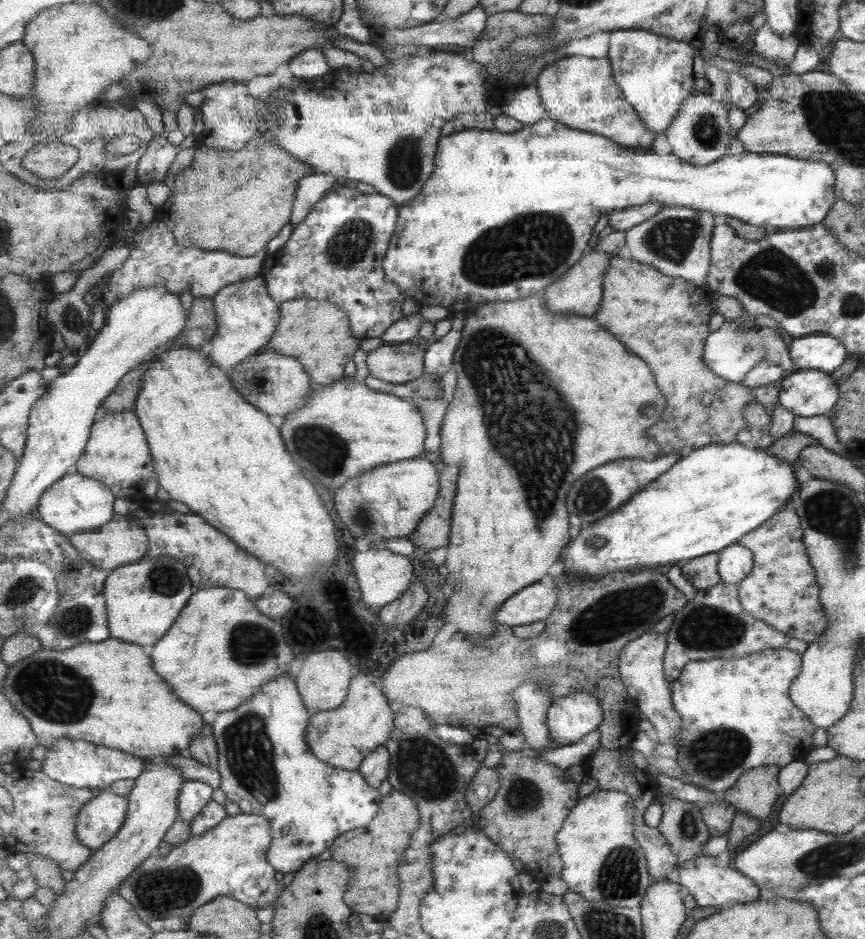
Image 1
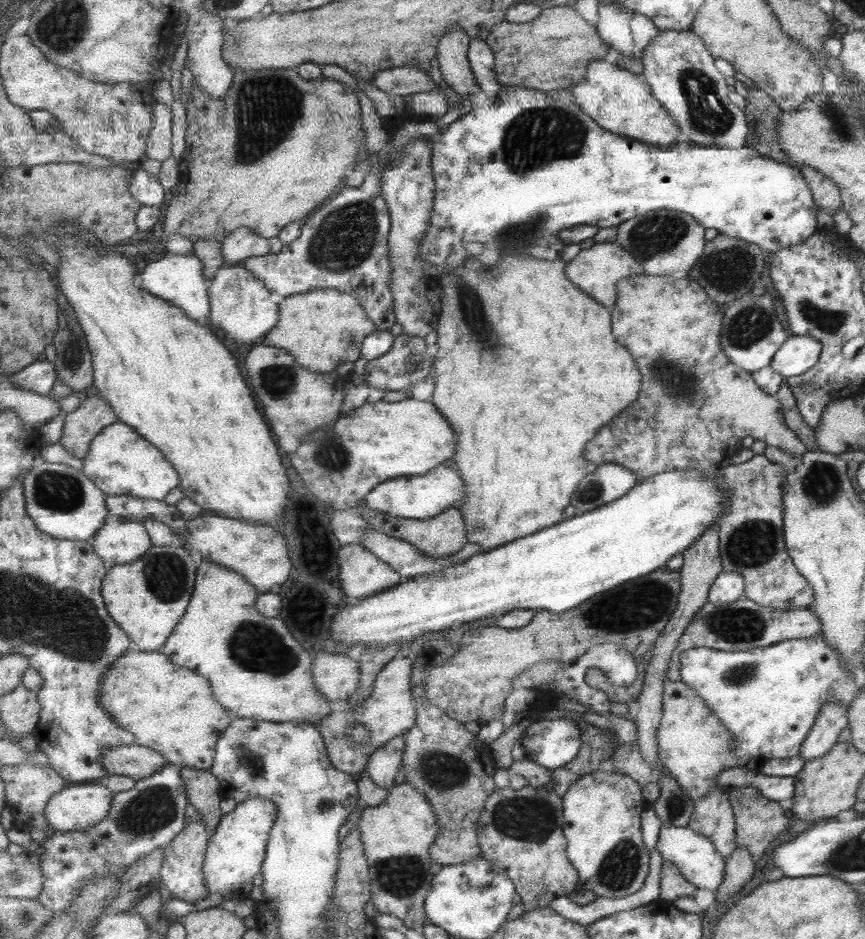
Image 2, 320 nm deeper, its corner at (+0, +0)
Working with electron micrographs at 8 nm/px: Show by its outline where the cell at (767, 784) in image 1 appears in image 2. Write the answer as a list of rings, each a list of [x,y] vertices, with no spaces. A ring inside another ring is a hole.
[[[753,787],[729,788],[728,803],[734,818],[736,847],[747,850],[754,864],[757,864],[765,850],[771,846],[771,842],[789,828],[789,819],[783,815],[777,802],[767,800]]]

